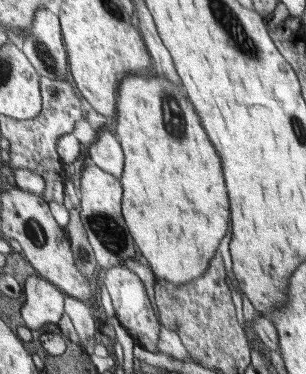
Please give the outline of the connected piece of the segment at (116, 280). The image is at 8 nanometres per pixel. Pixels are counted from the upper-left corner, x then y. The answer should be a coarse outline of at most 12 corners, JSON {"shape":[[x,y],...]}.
{"shape":[[124,265],[98,280],[135,343],[158,353],[162,332],[144,281]]}

